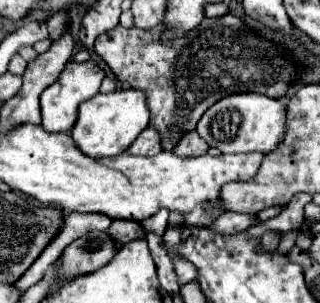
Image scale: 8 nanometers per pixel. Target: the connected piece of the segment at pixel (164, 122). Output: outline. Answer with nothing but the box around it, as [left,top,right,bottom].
[95,16,295,152]

